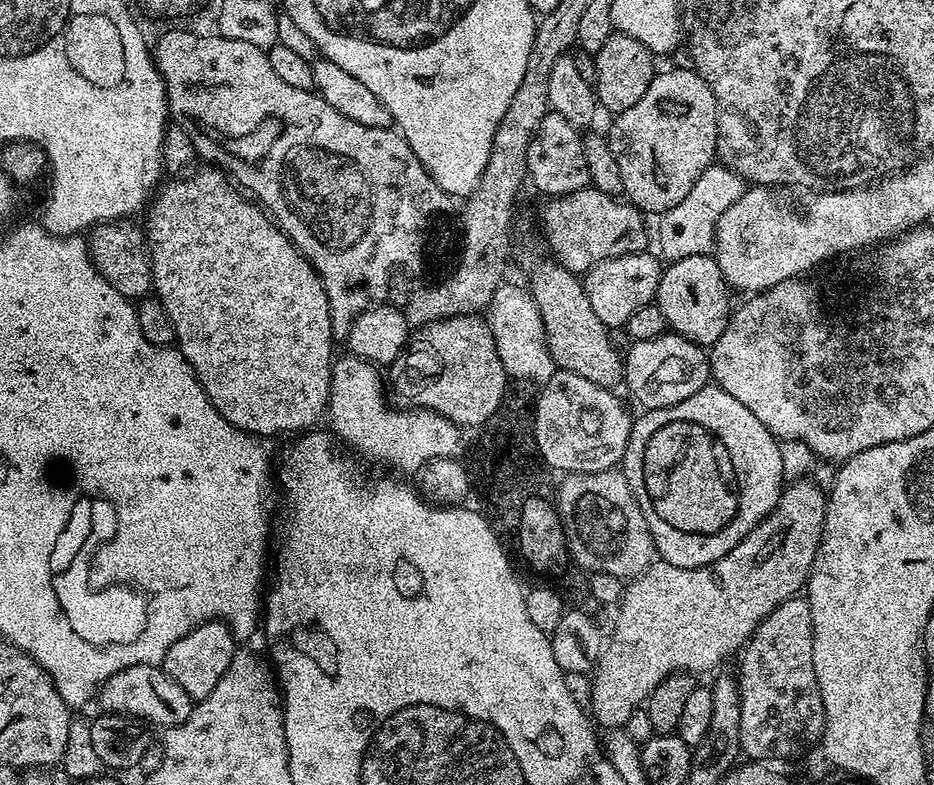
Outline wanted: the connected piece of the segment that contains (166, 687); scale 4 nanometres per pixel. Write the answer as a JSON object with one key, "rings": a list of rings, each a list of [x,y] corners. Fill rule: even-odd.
{"rings":[[[155,664],[126,666],[126,670],[118,670],[118,674],[106,678],[100,685],[99,700],[105,713],[116,712],[119,716],[131,716],[132,719],[149,725],[161,724],[161,729],[164,730],[186,722],[194,707],[190,694],[186,694],[186,690],[182,690],[182,686],[178,686],[178,682],[174,682],[174,678],[170,678],[163,667]]]}

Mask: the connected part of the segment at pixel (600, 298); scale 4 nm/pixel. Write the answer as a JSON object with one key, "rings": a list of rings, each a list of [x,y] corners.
{"rings":[[[645,250],[622,254],[618,258],[606,258],[595,264],[583,277],[584,293],[594,314],[598,314],[600,321],[610,330],[623,329],[630,314],[635,314],[637,310],[642,310],[642,306],[655,301],[662,264],[650,253]]]}

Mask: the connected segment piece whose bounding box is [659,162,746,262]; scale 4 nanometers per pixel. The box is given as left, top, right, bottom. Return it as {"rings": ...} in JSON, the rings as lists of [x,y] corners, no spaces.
{"rings":[[[716,162],[705,170],[702,178],[694,182],[694,190],[678,202],[670,211],[663,213],[660,220],[660,252],[665,261],[681,260],[691,256],[706,256],[713,251],[716,238],[718,218],[738,202],[738,198],[746,191],[745,181],[731,168]]]}

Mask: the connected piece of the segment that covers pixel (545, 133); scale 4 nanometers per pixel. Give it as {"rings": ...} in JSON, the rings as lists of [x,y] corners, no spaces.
{"rings":[[[549,110],[542,118],[528,151],[528,180],[544,198],[574,194],[574,190],[589,187],[588,163],[581,129],[572,125],[562,114]]]}

